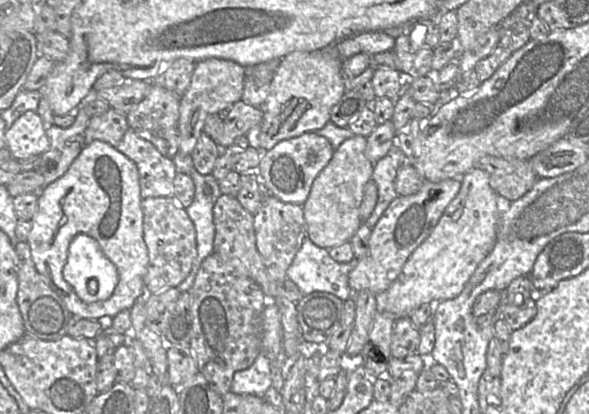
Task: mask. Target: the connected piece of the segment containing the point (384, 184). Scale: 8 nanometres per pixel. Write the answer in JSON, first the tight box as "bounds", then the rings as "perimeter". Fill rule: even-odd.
{"bounds":[365,143,406,229],"perimeter":[[[395,143],[386,156],[374,165],[372,179],[378,188],[378,199],[372,214],[365,222],[371,229],[374,228],[389,204],[398,197],[394,183],[397,171],[404,162],[406,162],[405,156]]]}

